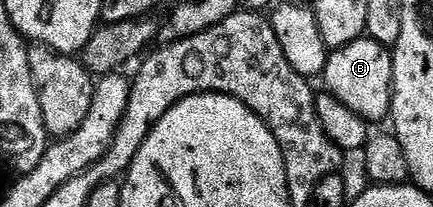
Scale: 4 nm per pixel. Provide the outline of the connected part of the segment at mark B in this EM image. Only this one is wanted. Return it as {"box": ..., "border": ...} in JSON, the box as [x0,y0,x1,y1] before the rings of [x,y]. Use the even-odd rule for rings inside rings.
{"box":[321,38,392,121],"border":[[[370,38],[349,42],[349,46],[334,49],[328,55],[321,80],[327,83],[324,84],[326,91],[345,102],[345,106],[349,106],[349,110],[353,110],[353,114],[357,114],[362,120],[386,121],[391,115],[392,55],[392,49],[388,45],[379,44]]]}

